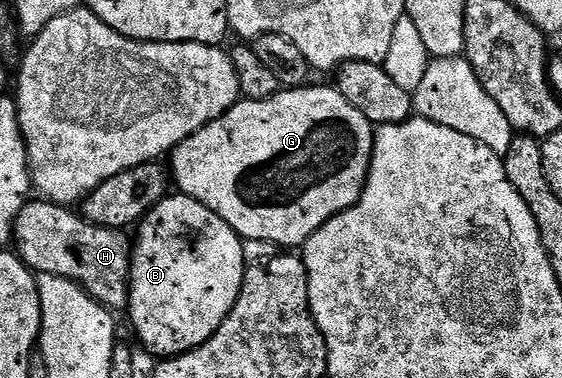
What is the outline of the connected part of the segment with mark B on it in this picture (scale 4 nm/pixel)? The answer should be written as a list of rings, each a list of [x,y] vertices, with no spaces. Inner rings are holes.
[[[169,195],[164,201],[157,203],[157,207],[151,209],[143,218],[137,232],[139,232],[139,238],[137,236],[134,238],[131,255],[131,304],[129,306],[131,325],[135,328],[136,335],[139,336],[138,344],[155,354],[156,358],[180,357],[183,353],[188,353],[204,345],[233,311],[233,307],[241,295],[243,279],[247,276],[249,258],[245,252],[245,242],[238,233],[233,231],[233,227],[229,227],[229,223],[225,223],[225,219],[221,219],[221,215],[209,211],[209,207],[205,207],[205,203],[182,195]]]

